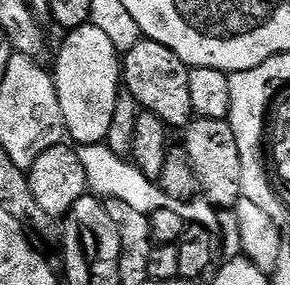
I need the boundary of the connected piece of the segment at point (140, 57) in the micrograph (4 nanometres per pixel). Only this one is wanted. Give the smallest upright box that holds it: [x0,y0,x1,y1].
[122,39,196,130]

